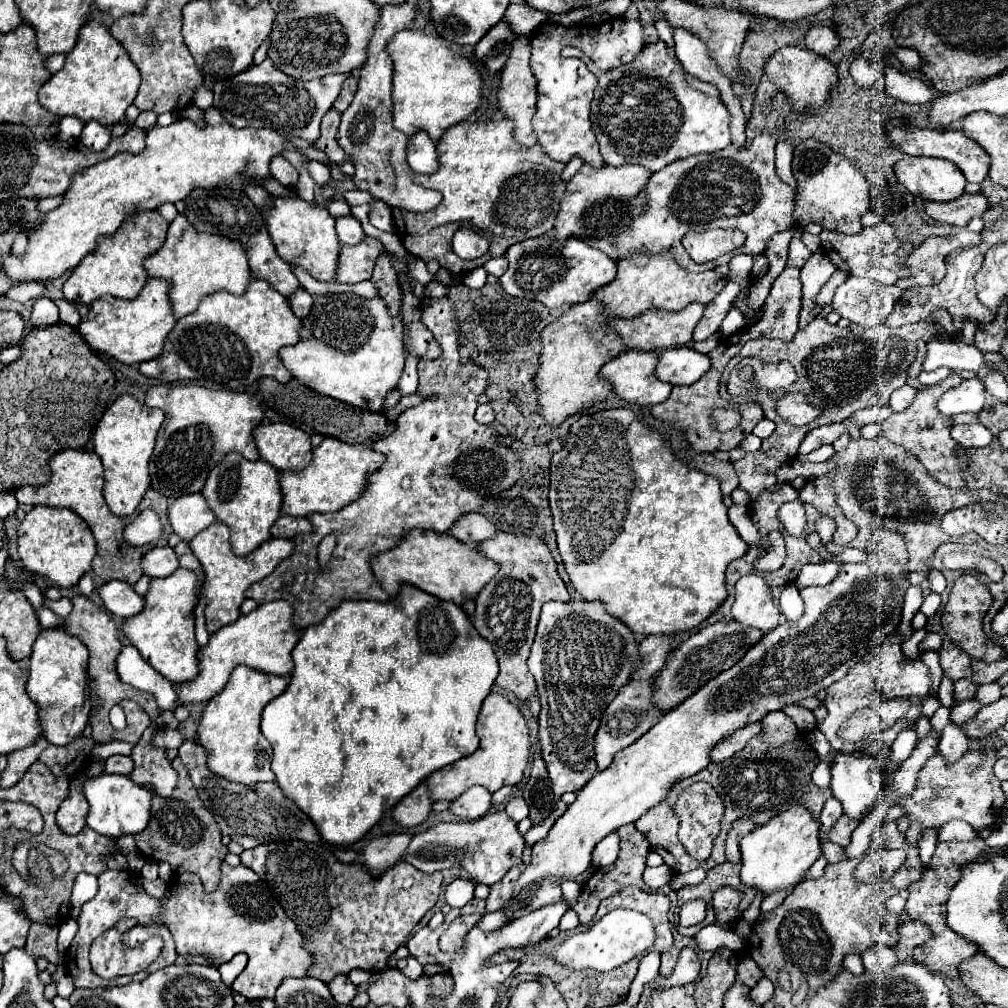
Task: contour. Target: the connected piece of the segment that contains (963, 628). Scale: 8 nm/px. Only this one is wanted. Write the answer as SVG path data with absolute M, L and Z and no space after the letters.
M965 573L955 581L955 585L949 593L949 599L943 607L943 613L941 613L941 627L943 627L945 635L959 649L963 649L967 655L981 659L981 661L997 661L999 657L1005 655L999 647L995 647L989 639L983 637L983 615L985 615L985 611L989 609L991 603L993 603L993 597L987 589L987 583L983 579L979 579L977 575Z

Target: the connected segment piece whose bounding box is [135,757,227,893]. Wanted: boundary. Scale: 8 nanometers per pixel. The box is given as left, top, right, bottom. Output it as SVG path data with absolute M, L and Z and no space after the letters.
M179 757L171 761L171 765L179 773L179 783L171 797L153 797L151 807L151 821L143 833L135 835L139 853L145 859L153 861L167 861L175 875L191 871L201 877L203 887L213 893L219 887L221 881L221 863L227 855L227 847L221 845L221 831L217 827L217 821L213 813L199 801L197 789L193 787L187 769L181 765Z

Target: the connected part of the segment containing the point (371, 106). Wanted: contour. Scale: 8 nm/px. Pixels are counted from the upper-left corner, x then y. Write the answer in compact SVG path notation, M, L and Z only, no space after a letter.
M405 1L403 5L385 5L381 7L379 21L375 25L375 35L369 41L367 65L361 67L359 89L355 99L341 117L337 131L337 143L347 155L351 155L355 165L353 181L357 189L371 191L377 199L385 201L389 207L399 207L413 213L425 213L439 205L439 193L425 189L413 181L413 169L407 163L407 145L409 135L393 127L393 61L387 53L387 45L397 31L403 31L415 19L417 7Z

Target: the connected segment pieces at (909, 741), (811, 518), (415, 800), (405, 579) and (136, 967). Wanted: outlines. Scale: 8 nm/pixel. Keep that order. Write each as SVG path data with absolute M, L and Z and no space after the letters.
M909 729L909 731L901 731L899 737L895 739L895 743L891 745L891 753L889 753L887 761L889 761L889 763L895 763L895 765L903 763L903 761L911 755L911 751L915 749L915 745L917 745L915 731L913 731L913 729Z
M805 503L803 507L805 507L805 511L807 511L807 529L805 529L805 533L813 533L813 531L815 531L815 521L817 521L819 517L823 517L825 513L823 513L821 509L817 509L815 505L811 505L811 503Z
M421 783L415 791L411 791L407 797L403 797L395 809L393 819L403 827L415 827L421 825L431 815L431 795L425 783Z
M413 529L397 547L393 547L389 553L379 553L371 559L371 569L377 577L377 581L381 583L381 587L395 597L403 585L413 585L437 599L443 601L453 601L455 605L463 605L467 599L475 599L479 595L479 591L487 585L487 581L491 581L491 577L495 577L495 573L499 571L499 565L495 561L489 561L487 557L483 557L475 545L465 545L461 541L457 541L455 537L451 537L449 533L435 533L435 531L421 531L421 529Z
M124 918L111 927L105 935L97 937L91 945L91 967L103 979L115 979L119 975L133 975L145 971L161 953L163 939L151 937L139 947L127 947L123 935L139 925L134 918Z

